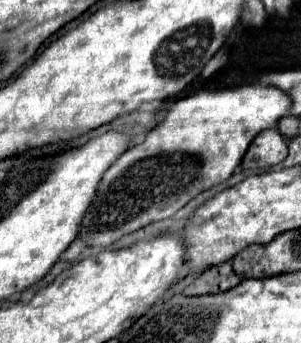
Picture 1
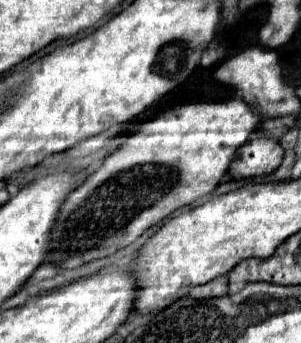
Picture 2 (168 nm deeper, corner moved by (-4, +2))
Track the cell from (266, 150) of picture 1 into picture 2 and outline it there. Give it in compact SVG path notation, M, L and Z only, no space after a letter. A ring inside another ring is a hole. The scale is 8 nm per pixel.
M254 138L238 150L234 162L230 164L230 174L236 180L266 176L282 164L282 158L284 148L280 146L280 142L270 138Z

